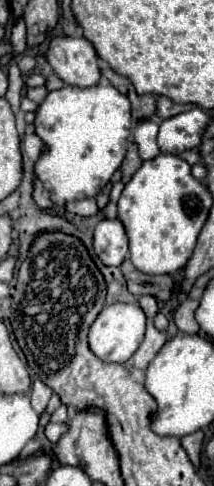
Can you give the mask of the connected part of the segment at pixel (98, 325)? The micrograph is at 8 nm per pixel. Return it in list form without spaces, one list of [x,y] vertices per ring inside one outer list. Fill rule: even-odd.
[[[115,303],[105,307],[95,323],[89,329],[89,347],[91,351],[109,363],[125,363],[139,349],[145,335],[145,313],[137,303]]]

